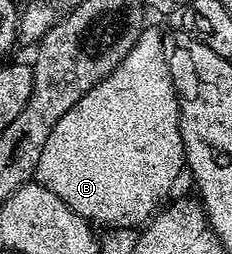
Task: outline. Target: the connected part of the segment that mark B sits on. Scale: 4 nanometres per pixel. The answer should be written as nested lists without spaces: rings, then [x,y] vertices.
[[[146,28],[122,63],[56,120],[56,128],[52,128],[40,152],[36,178],[41,185],[56,192],[72,212],[91,224],[105,228],[142,228],[154,217],[159,209],[158,201],[173,188],[182,170],[184,174],[185,160],[178,96],[170,79],[168,46],[162,43],[160,31]]]

